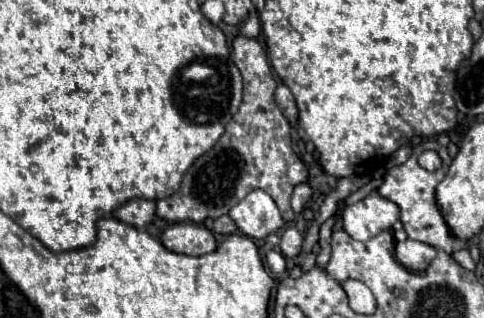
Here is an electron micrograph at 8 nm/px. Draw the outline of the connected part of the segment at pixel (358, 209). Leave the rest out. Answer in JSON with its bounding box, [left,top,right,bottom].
[342,194,400,240]

